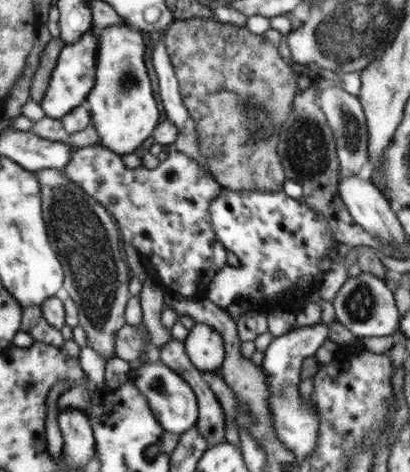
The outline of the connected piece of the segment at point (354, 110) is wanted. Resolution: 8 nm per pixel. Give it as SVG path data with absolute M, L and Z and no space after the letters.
M339 85L325 87L318 92L318 104L335 134L340 177L347 178L359 174L363 166L369 163L370 157L368 156L368 127L358 97L345 92Z

